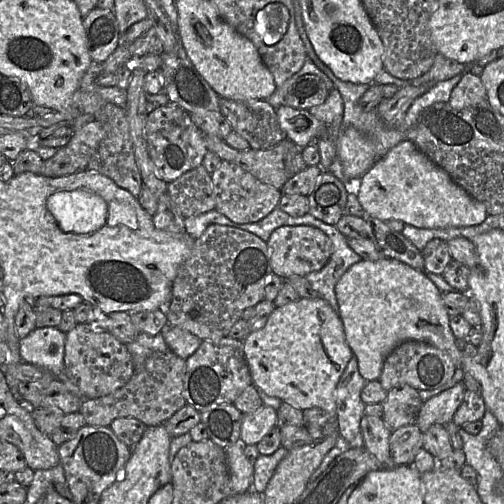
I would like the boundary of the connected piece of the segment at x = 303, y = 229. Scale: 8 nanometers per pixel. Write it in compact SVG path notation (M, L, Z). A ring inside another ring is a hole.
M305 225L280 226L272 232L266 244L272 272L283 279L321 270L329 261L333 248L329 237L320 229Z

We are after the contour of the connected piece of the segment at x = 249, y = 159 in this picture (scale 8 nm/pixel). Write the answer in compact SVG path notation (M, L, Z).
M204 134L204 140L209 151L214 152L221 160L232 162L262 182L269 184L280 190L284 183L298 172L304 170L307 165L302 157L302 149L293 141L284 138L275 146L268 149L237 150L230 147L223 139Z

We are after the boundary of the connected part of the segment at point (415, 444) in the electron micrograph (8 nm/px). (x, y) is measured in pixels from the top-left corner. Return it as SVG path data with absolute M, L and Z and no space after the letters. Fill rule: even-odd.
M415 424L402 426L391 432L389 446L396 466L413 466L416 454L423 448L423 433Z

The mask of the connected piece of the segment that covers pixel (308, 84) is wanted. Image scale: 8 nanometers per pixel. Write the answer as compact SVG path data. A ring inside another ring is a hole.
M314 74L300 76L291 86L284 99L284 105L309 110L325 102L330 91L324 82Z

